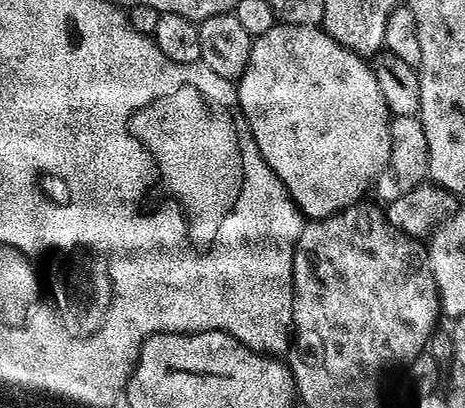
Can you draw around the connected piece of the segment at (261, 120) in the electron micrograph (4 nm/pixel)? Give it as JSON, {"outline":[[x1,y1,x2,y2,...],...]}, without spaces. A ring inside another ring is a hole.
{"outline":[[279,23,269,33,261,33,254,36,249,53,249,65,245,65,245,73,237,81,239,92,239,110,243,112,243,119,247,122,247,128,251,131,251,140,257,145,261,157,269,165,289,193,289,197,295,202,296,207,308,220,318,221,343,211,346,207,360,202,366,191,374,188,379,174,387,171,387,162,391,153,391,110,385,105,385,97,381,95,381,85,377,83,372,64,362,55,355,55,349,49,345,49,333,37,327,35,326,30,319,27,306,27,305,25,289,25]]}

